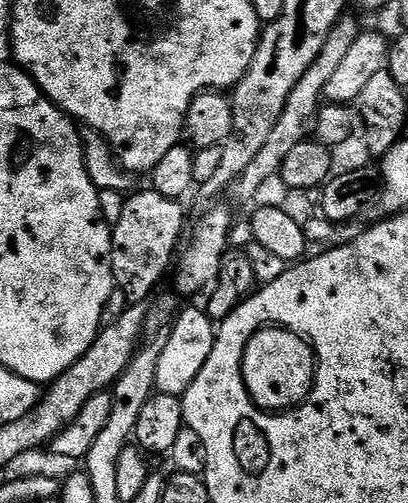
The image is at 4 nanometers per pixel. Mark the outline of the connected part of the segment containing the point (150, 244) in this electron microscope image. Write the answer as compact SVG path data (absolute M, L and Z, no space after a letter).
M154 187L139 192L132 192L126 198L121 220L111 231L111 270L115 288L131 303L146 302L146 297L158 287L159 280L176 260L179 236L183 233L183 209L176 198L161 195Z

